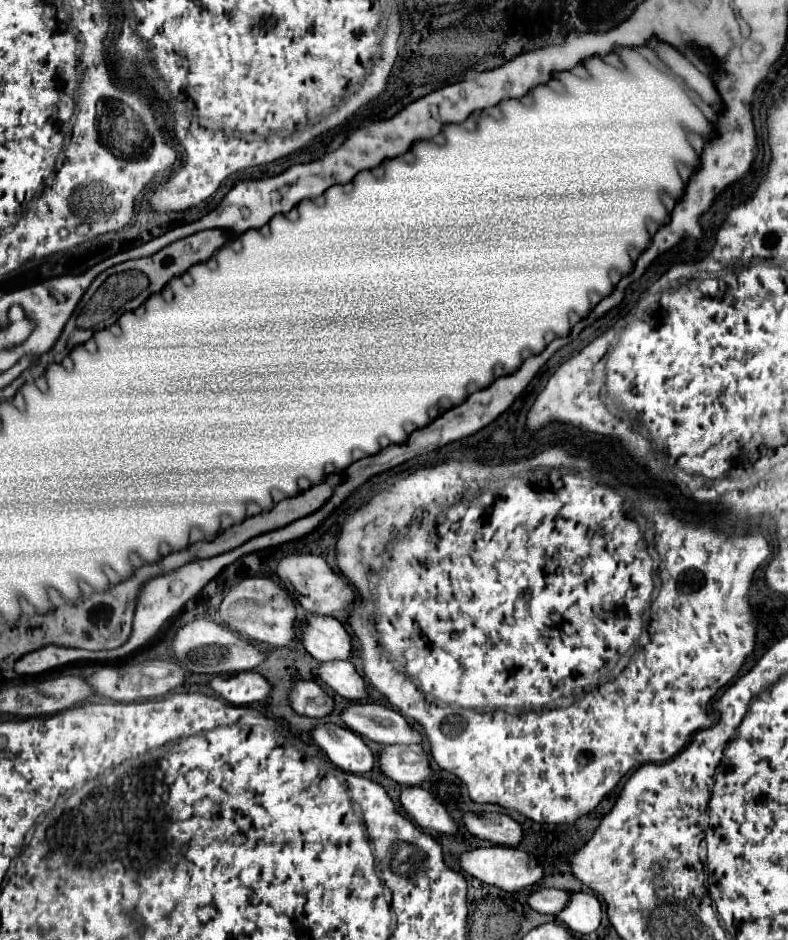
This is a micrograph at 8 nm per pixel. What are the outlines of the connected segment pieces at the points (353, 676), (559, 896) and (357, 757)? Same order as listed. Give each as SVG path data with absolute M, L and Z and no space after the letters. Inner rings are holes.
M345 660L345 662L325 662L319 668L319 676L325 684L329 684L339 696L359 702L367 698L367 686L363 676L355 670L355 666Z
M545 888L545 890L537 890L529 896L529 906L541 914L557 914L561 912L561 908L567 906L569 902L569 894L567 890L555 890L555 888Z
M319 724L311 730L311 736L337 768L351 774L367 774L373 770L375 756L353 730L337 724Z

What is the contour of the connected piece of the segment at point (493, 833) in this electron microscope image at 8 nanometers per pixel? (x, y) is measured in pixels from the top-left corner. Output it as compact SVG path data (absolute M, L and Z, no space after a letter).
M465 814L463 822L473 836L491 840L499 846L519 846L523 840L521 824L517 824L507 814Z

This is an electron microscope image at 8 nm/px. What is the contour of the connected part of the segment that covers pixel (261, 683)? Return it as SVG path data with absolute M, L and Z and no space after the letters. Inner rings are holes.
M239 672L239 674L221 674L209 680L209 686L221 694L227 702L237 706L247 706L259 700L265 700L271 694L271 684L257 672Z

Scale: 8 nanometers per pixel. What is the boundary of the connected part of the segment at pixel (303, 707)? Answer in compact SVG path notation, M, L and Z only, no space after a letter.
M297 682L291 690L289 700L297 714L317 720L327 718L335 708L333 698L327 696L317 682Z

